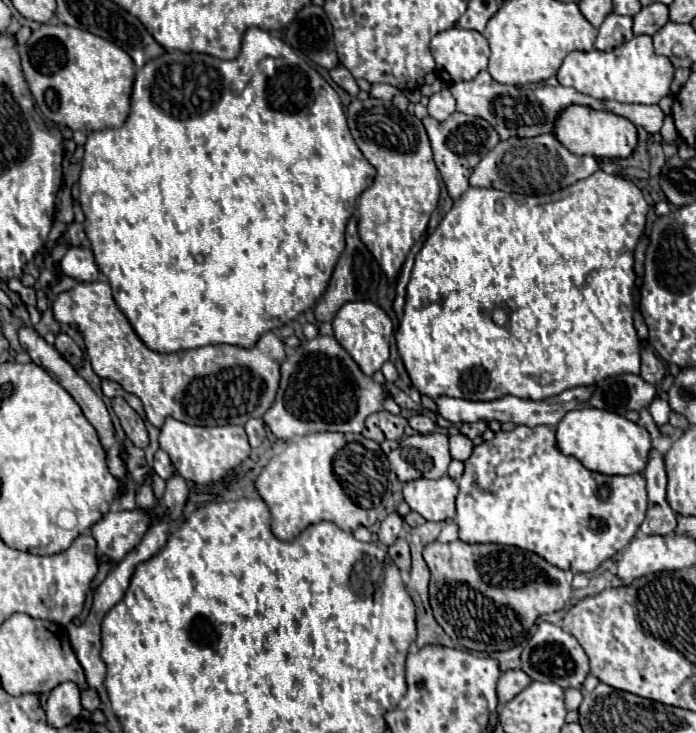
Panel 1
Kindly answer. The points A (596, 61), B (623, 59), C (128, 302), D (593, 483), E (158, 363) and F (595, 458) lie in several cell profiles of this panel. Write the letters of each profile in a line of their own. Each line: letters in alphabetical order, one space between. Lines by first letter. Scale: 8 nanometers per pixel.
A B
C
D
E
F

